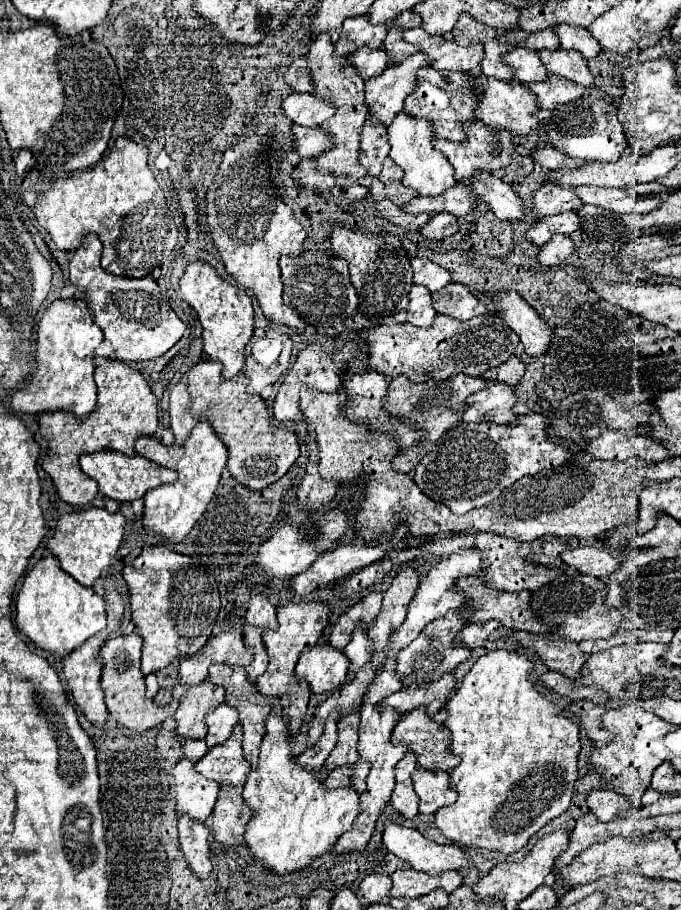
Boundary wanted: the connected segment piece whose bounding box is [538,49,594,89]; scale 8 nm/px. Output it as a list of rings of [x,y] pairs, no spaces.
[[[556,49],[556,51],[540,51],[538,55],[540,55],[542,63],[546,65],[548,73],[570,79],[586,89],[594,87],[594,75],[590,73],[586,59],[578,51]]]

